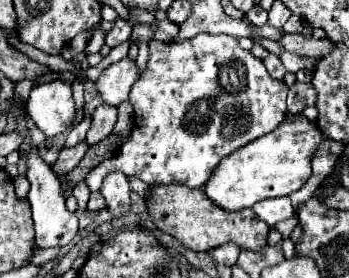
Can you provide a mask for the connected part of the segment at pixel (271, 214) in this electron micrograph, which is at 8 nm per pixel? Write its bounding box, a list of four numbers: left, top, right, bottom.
[254,197,294,227]

